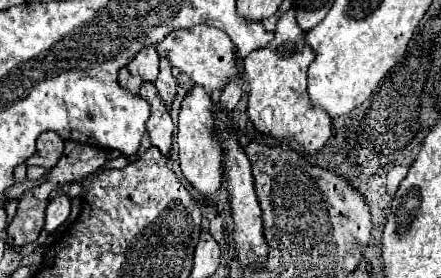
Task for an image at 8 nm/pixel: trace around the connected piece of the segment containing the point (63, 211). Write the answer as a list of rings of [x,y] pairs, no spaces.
[[[59,194],[55,200],[49,202],[47,206],[47,216],[45,216],[45,230],[51,234],[55,232],[69,216],[71,212],[71,198],[67,194]]]

